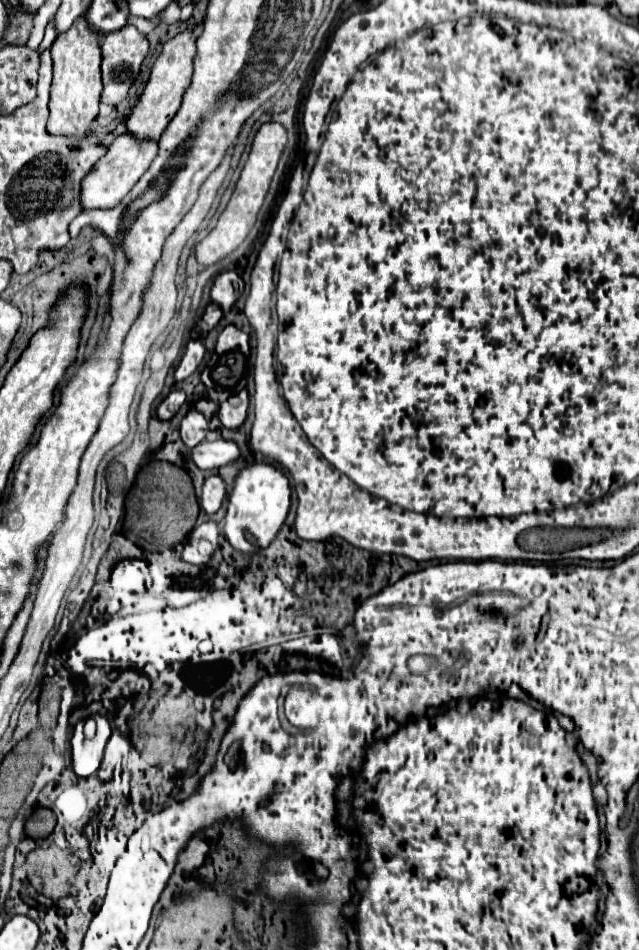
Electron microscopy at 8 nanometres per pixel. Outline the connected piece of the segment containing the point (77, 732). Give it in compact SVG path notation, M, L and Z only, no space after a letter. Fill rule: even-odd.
M95 714L93 716L97 722L97 732L93 738L87 738L83 734L83 722L79 722L73 728L71 734L71 756L73 756L73 770L77 776L87 778L99 770L101 758L103 758L103 748L111 736L111 724L105 716Z

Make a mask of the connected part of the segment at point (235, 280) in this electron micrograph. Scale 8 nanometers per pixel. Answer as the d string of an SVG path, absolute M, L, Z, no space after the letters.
M233 272L221 274L221 276L217 276L217 280L213 284L211 300L227 312L233 308L237 298L243 294L243 288L245 288L245 282L241 280L241 276L237 276Z

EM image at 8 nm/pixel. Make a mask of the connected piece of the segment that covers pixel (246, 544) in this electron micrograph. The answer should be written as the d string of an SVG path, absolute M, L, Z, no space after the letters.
M249 464L239 472L235 488L229 496L223 534L235 550L239 550L241 554L253 554L255 544L249 542L247 538L259 538L259 540L275 538L289 514L289 506L291 506L291 490L287 476L279 468L269 464Z

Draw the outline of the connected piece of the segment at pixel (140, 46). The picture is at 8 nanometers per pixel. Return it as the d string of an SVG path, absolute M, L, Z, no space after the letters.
M127 24L119 32L109 32L107 36L103 36L101 52L103 52L103 64L101 64L103 94L101 94L101 102L115 106L115 104L119 104L127 98L129 88L131 88L131 84L135 82L135 78L139 74L139 66L141 66L141 62L145 60L145 56L149 52L149 42L135 26Z

